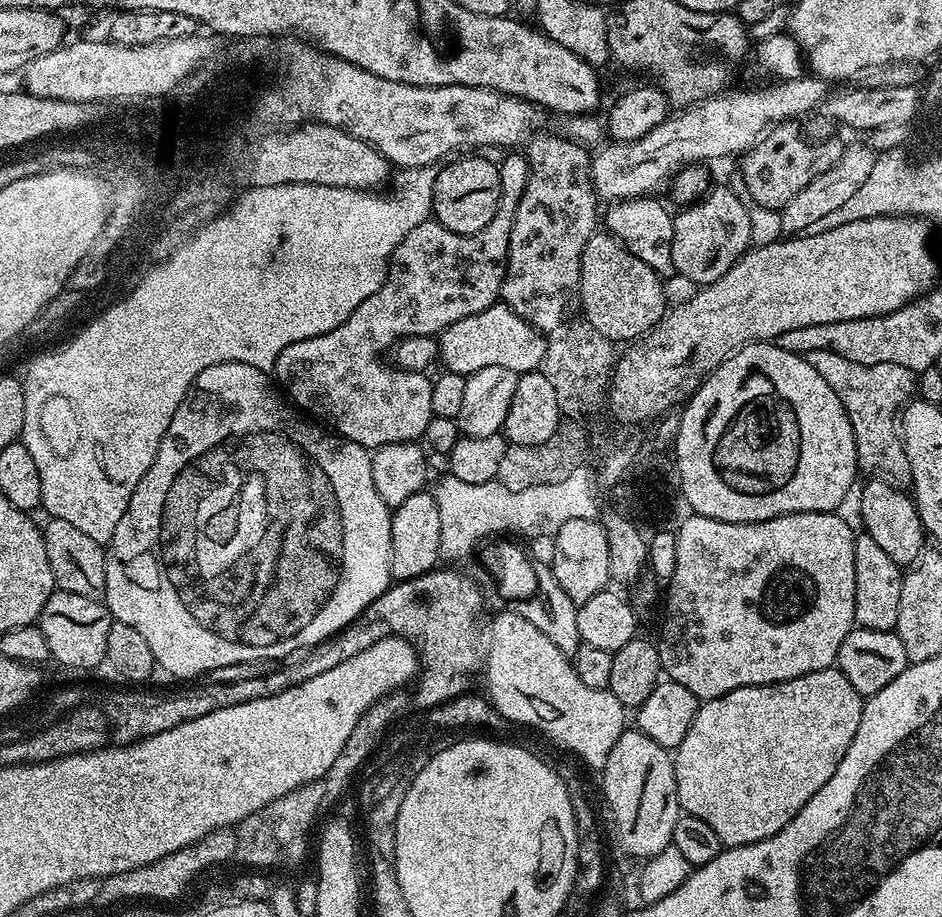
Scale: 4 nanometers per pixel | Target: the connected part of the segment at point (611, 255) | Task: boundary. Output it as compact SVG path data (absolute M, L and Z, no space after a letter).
M607 230L596 231L582 250L578 304L584 307L587 327L610 341L635 342L656 327L666 311L664 284L653 268L646 266L642 258L634 258Z

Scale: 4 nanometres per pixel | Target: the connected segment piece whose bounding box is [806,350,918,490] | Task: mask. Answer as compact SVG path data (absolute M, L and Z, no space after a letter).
M810 350L806 358L814 370L818 370L819 376L826 381L826 386L838 394L846 414L850 418L850 426L854 430L854 442L856 443L856 463L865 477L877 480L886 480L894 487L904 490L912 483L910 474L910 458L906 458L904 439L900 436L898 417L905 404L913 399L917 391L917 373L910 371L906 366L898 366L894 362L882 362L881 364L859 364L850 362L850 358L842 358L842 354L834 354L830 350Z

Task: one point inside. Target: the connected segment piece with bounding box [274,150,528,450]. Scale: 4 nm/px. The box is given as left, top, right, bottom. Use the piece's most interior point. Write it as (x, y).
(435, 278)

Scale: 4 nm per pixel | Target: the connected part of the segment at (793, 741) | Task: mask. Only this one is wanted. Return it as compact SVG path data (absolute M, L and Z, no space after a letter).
M835 666L802 674L798 678L790 678L777 684L742 686L738 690L730 690L730 694L722 694L713 700L703 701L697 707L694 722L690 722L690 730L686 730L686 738L682 738L682 742L674 750L678 802L681 809L687 815L702 818L702 822L706 822L706 826L710 826L710 830L718 834L721 845L730 848L762 842L778 834L778 830L789 824L798 814L798 810L802 810L802 806L806 806L806 802L810 802L810 798L814 798L814 794L818 794L818 790L822 790L822 786L826 786L830 778L834 778L834 770L838 770L838 762L846 758L846 750L850 750L850 742L854 742L854 734L858 734L858 722L862 722L863 709L864 700L858 694L858 690L850 686L848 679Z

